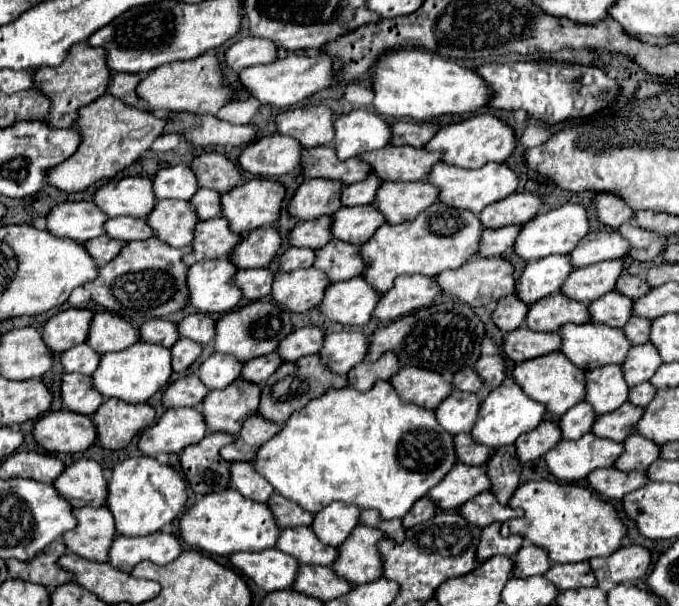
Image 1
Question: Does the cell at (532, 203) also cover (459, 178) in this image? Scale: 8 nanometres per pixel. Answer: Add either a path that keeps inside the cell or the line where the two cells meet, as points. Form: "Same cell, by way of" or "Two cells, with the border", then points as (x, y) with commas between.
Two cells, with the border (478, 216), (487, 206), (500, 201), (500, 199), (509, 197), (512, 193), (519, 190)

